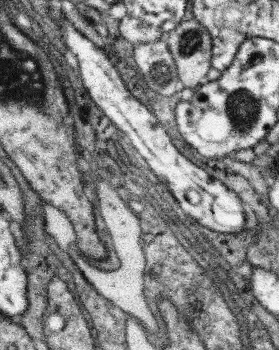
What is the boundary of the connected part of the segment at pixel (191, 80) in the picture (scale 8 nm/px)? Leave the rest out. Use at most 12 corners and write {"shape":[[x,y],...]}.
{"shape":[[194,18],[167,32],[181,87],[212,66],[209,31]]}

